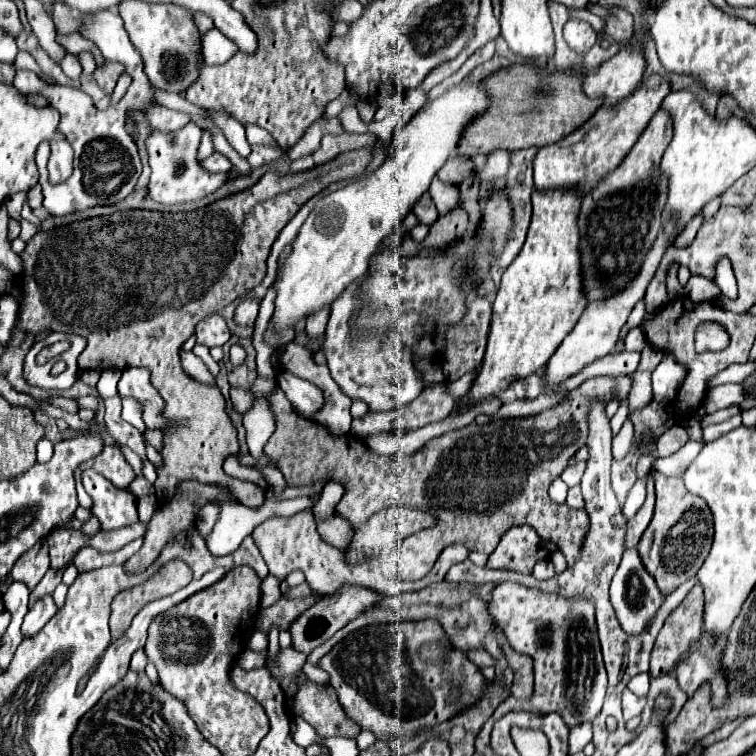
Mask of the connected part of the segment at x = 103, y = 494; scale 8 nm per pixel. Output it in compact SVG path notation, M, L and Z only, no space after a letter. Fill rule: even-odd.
M84 471L84 489L92 497L92 513L100 521L102 531L122 529L138 521L138 503L128 491L114 487L96 471Z

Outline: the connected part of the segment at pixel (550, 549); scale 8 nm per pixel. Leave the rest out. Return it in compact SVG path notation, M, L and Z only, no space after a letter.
M516 525L502 535L498 547L488 557L486 567L532 575L534 565L550 559L556 551L558 547L552 541L540 539L534 527Z

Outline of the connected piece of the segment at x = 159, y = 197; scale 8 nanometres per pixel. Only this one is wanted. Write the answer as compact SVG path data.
M188 123L186 127L178 131L158 131L152 129L150 137L146 139L146 149L148 149L148 161L152 167L150 175L150 197L160 203L184 203L184 201L194 201L200 199L212 191L216 191L224 181L224 173L210 173L204 171L202 163L198 161L198 145L200 145L202 129L194 123Z

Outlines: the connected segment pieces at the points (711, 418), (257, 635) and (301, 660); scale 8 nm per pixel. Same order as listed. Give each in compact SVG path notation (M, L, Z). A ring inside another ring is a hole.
M732 406L727 409L718 410L714 413L708 413L705 417L699 420L702 428L710 425L725 421L732 416L740 413L740 409L737 406Z
M254 631L252 633L252 639L248 641L248 649L254 649L254 651L266 651L268 649L268 635L262 633L262 631Z
M294 647L290 649L280 649L280 657L278 657L278 667L272 671L272 675L278 681L284 681L284 685L292 685L294 675L298 675L302 671L306 663L306 655L302 651L296 651Z

